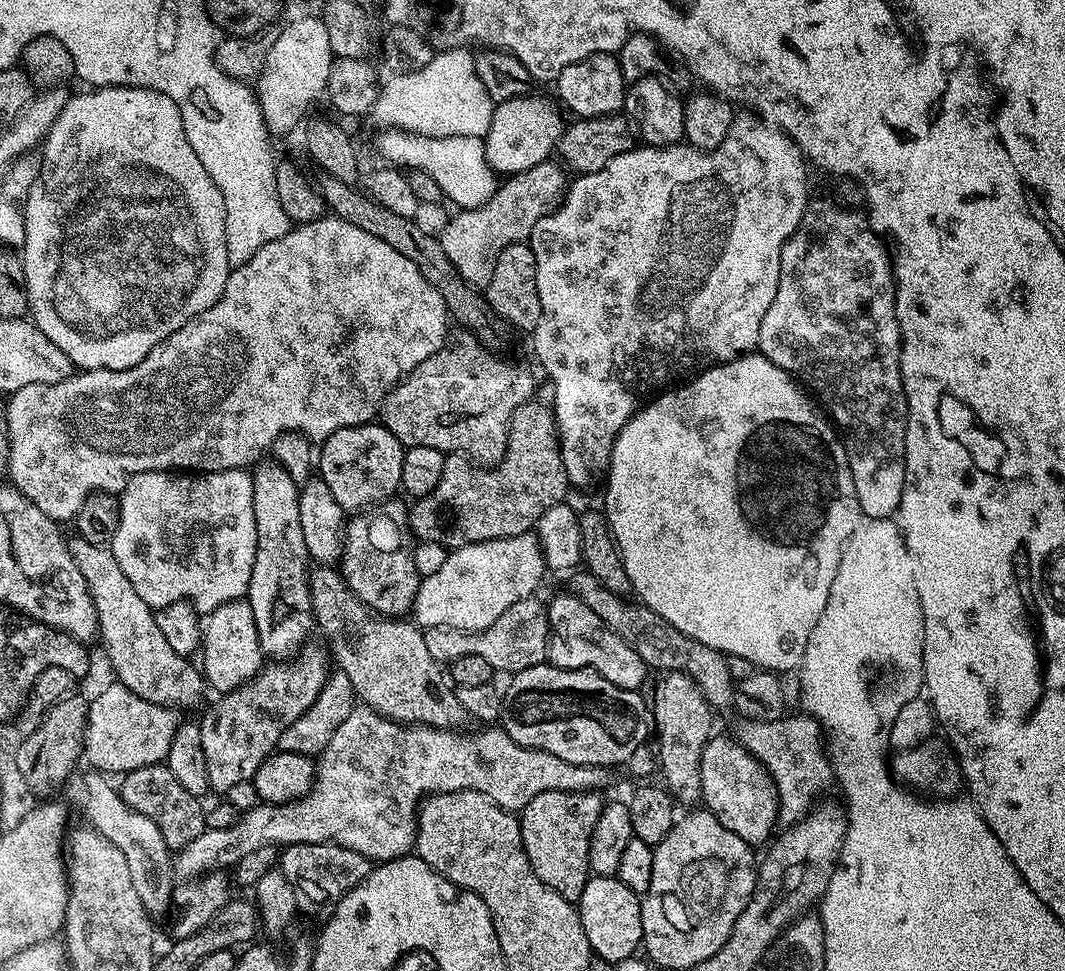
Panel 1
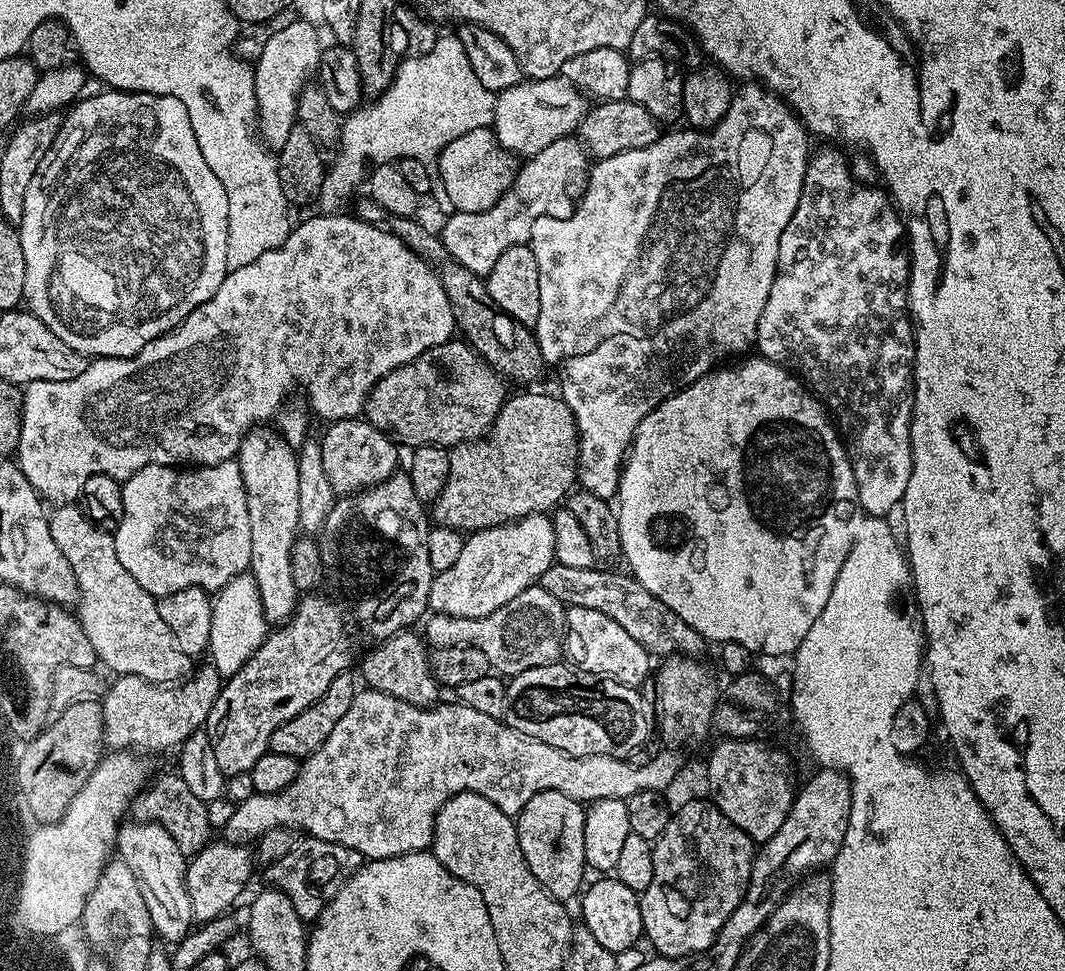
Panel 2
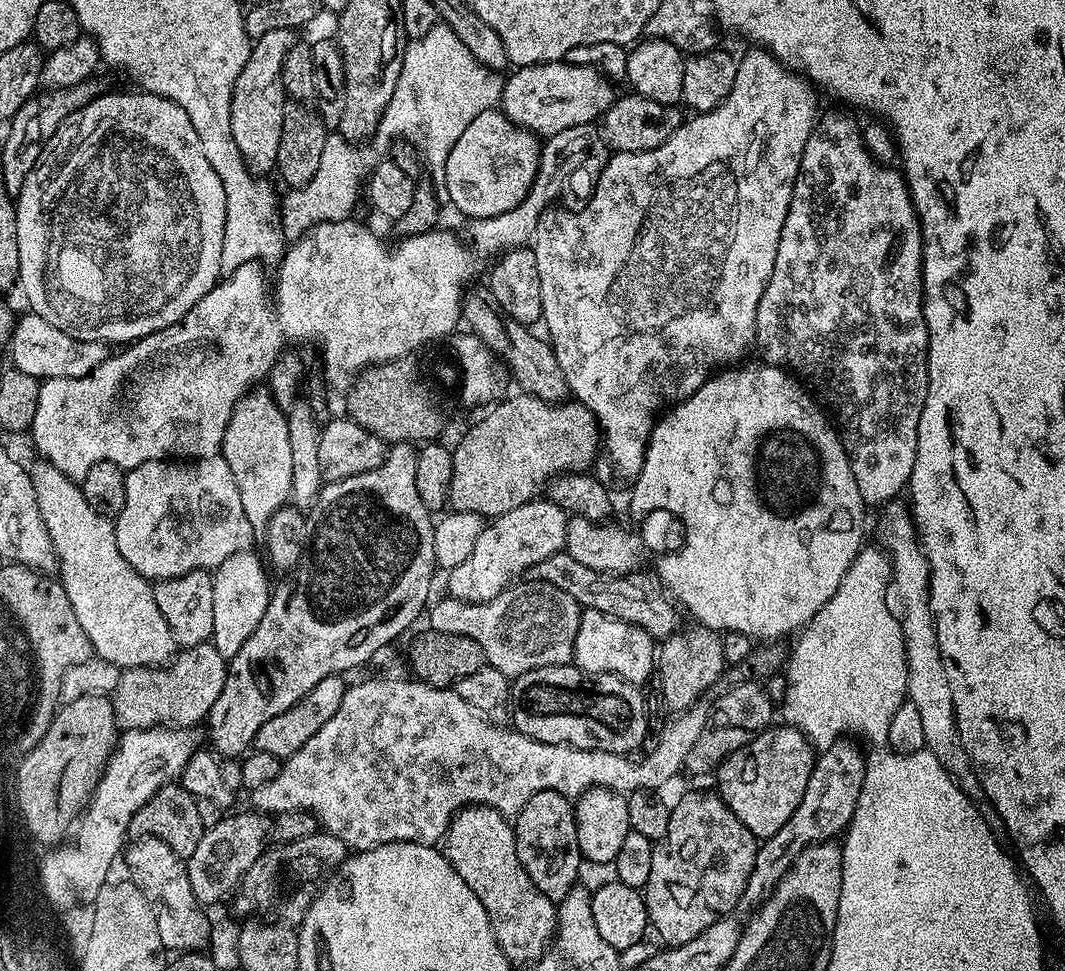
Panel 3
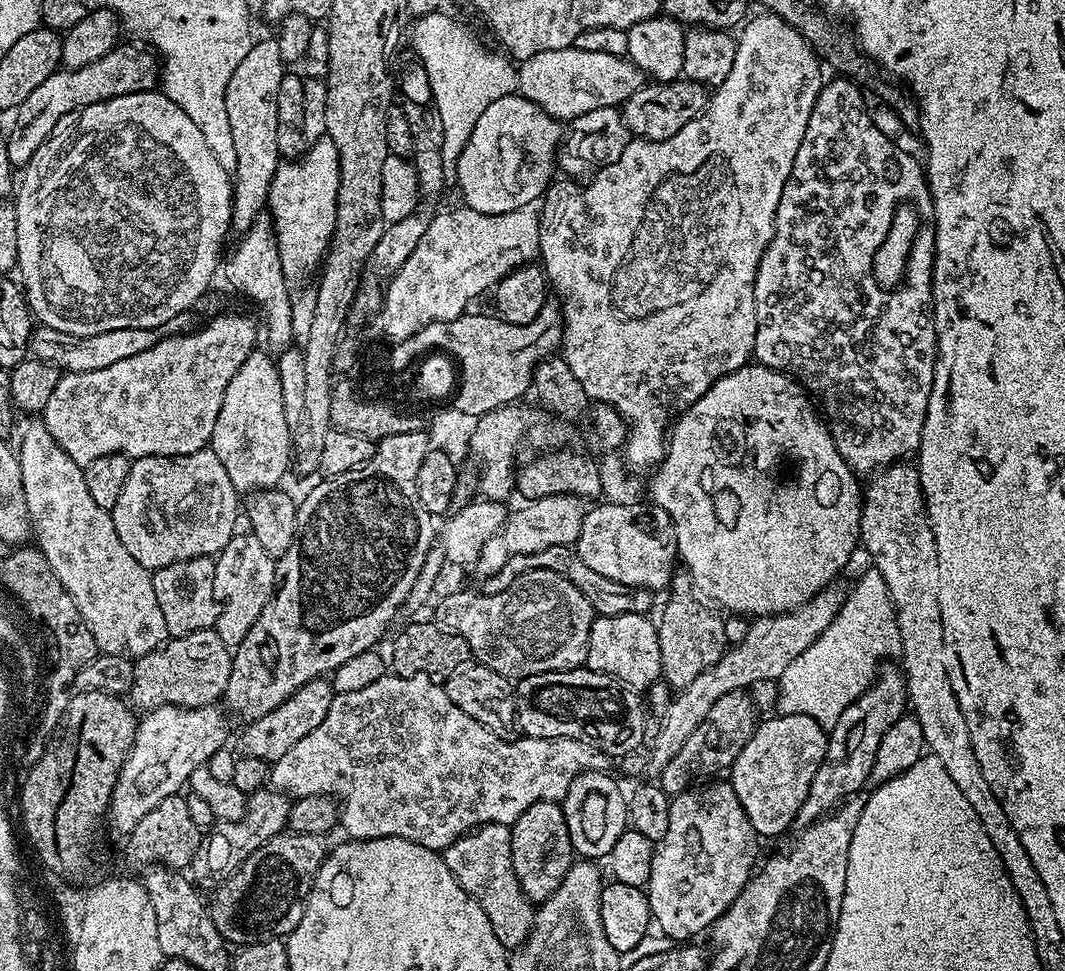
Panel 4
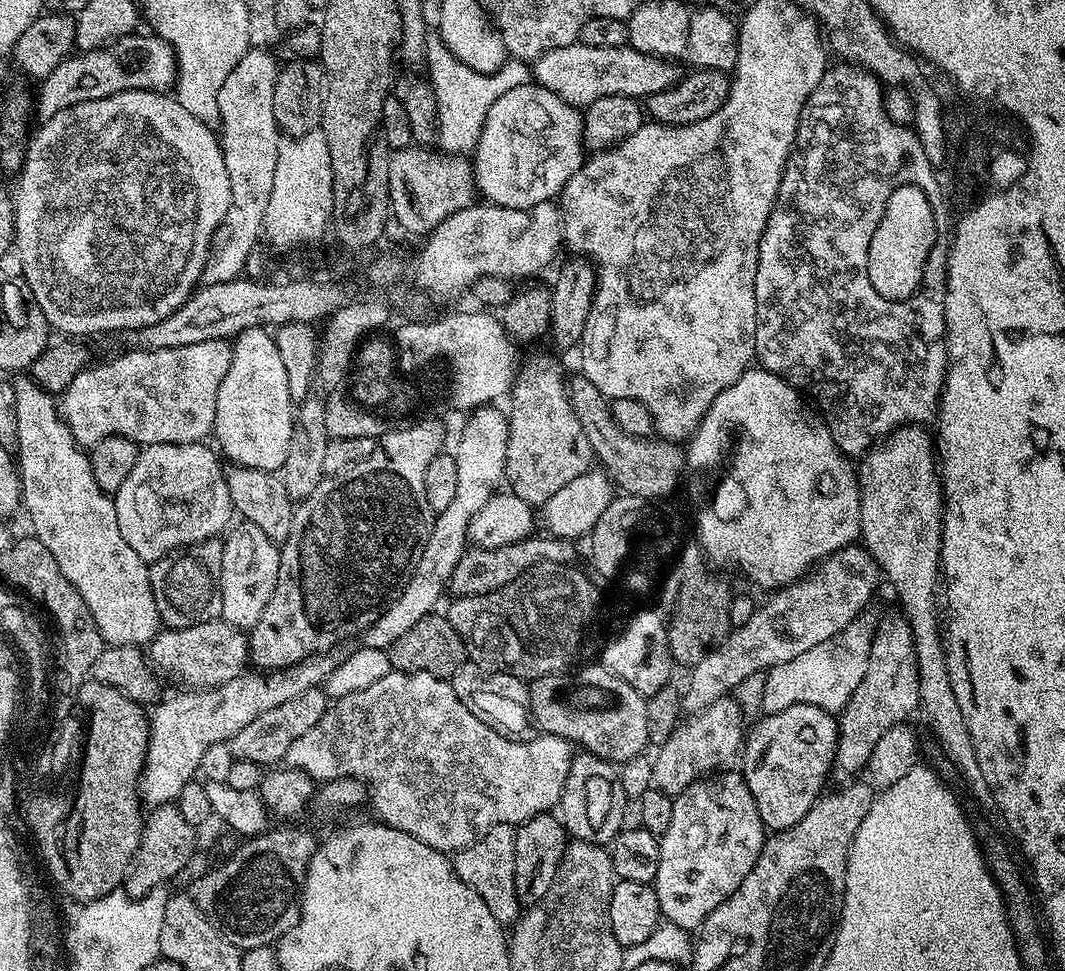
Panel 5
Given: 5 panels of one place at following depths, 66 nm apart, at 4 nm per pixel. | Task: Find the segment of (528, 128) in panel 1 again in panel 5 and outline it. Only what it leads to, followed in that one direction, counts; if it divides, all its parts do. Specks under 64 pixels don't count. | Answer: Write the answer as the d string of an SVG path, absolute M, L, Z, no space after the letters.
M582 43L567 44L543 52L534 62L534 80L546 90L558 94L564 101L580 110L603 96L634 96L647 98L666 90L678 79L671 59L647 56L631 46L603 48Z

